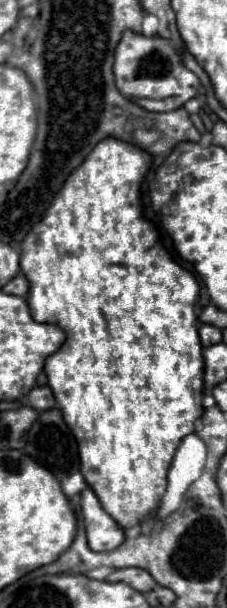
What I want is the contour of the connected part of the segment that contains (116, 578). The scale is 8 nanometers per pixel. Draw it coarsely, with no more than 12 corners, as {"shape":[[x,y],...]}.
{"shape":[[142,568],[112,570],[108,582],[124,582],[138,592],[156,588]]}

